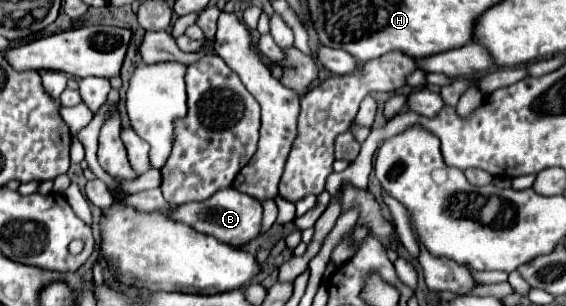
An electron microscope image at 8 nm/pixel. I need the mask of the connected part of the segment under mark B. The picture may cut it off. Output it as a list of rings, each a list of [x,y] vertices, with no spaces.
[[[233,187],[221,189],[221,191],[217,191],[211,199],[201,201],[201,203],[185,203],[185,205],[179,205],[179,207],[171,213],[171,217],[175,217],[175,221],[187,223],[187,225],[191,225],[193,229],[197,229],[199,233],[213,235],[213,237],[217,237],[219,241],[233,243],[233,245],[237,245],[237,247],[243,247],[243,245],[249,243],[251,239],[259,237],[259,233],[261,233],[261,215],[263,215],[261,203],[259,203],[255,197],[245,195],[245,193],[239,193],[239,191],[233,189]]]

